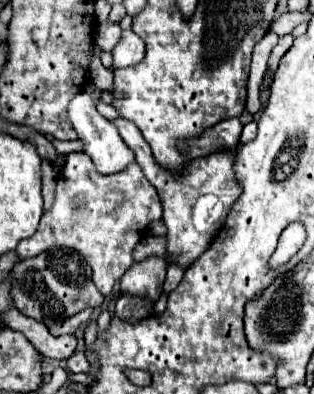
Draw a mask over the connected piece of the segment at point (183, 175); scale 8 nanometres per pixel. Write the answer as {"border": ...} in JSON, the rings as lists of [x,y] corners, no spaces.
{"border":[[[114,120],[122,140],[130,144],[130,148],[136,154],[136,162],[144,170],[150,184],[158,190],[160,202],[164,208],[164,222],[166,222],[166,238],[168,238],[168,254],[176,256],[174,264],[192,264],[208,246],[210,240],[214,240],[218,228],[224,224],[228,210],[232,208],[234,200],[240,196],[238,180],[234,180],[234,156],[208,156],[206,160],[190,160],[184,164],[182,170],[170,172],[162,168],[152,152],[146,140],[142,138],[140,130],[134,128],[130,120]]]}

